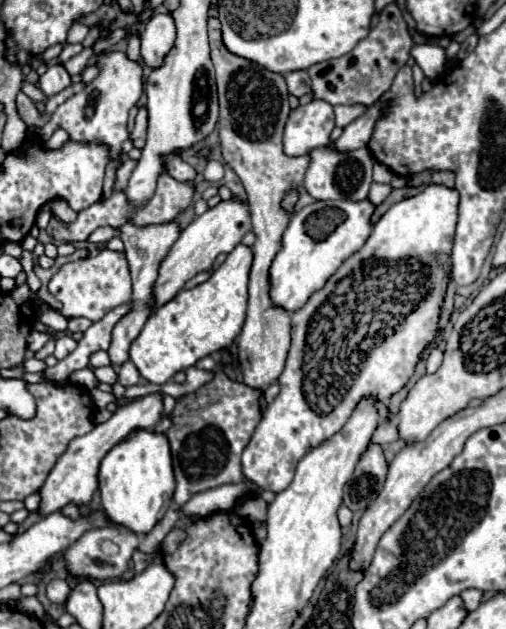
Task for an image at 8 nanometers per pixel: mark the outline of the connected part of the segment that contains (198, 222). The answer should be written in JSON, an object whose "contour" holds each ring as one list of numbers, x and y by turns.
{"contour":[[238,198,220,202,216,208,206,210,202,216,196,216,178,236,178,240,168,250,164,262,160,264,160,274,156,278,154,286,154,304,156,308,164,306,164,302,170,302,176,298,176,294,184,288,184,284,194,278,196,274,210,270,216,256,222,252,232,252,244,238,244,234,250,232,250,214,248,206,244,206]]}

